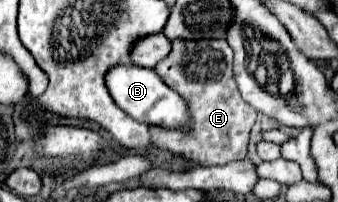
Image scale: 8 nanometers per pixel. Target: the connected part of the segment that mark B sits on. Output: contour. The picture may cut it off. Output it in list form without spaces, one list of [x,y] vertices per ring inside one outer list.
[[[114,65],[104,75],[106,89],[112,95],[114,103],[126,111],[132,119],[146,123],[146,125],[160,125],[160,127],[188,127],[188,107],[182,101],[182,97],[172,91],[168,85],[158,79],[158,75],[152,69],[142,69],[136,65]]]

